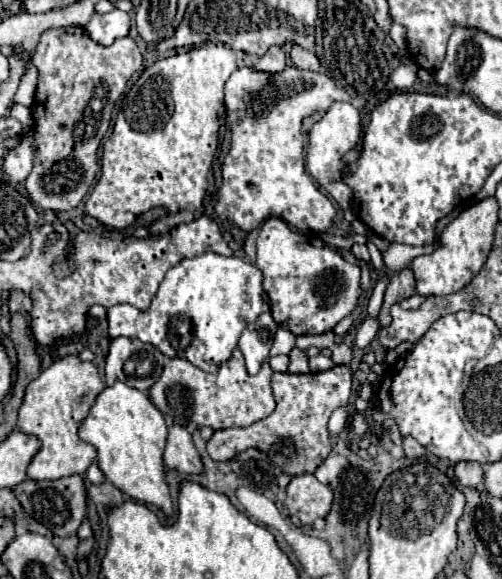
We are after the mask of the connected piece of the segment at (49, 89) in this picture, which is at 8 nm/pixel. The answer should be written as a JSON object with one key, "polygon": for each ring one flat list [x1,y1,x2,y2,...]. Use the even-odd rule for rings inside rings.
{"polygon":[[81,26,51,28,41,34,37,52,33,54,33,64,39,70,37,92,33,100,33,118,35,118,35,166,25,180,25,188,31,198,49,210,73,210,97,174,97,148,109,128,111,112,117,98,123,94,131,76,141,70,141,52,133,38,121,38,113,46,101,46,91,40,91,36],[97,100,97,108,89,108]]}

